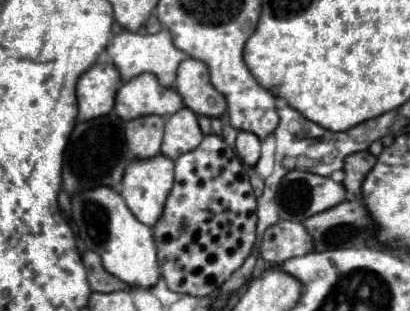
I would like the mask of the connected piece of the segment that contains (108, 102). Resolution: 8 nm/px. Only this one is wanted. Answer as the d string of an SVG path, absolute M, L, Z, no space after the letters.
M97 63L87 73L83 73L77 83L77 121L109 115L113 111L117 87L121 87L121 83L121 75L117 75L117 67L113 67L113 63Z

